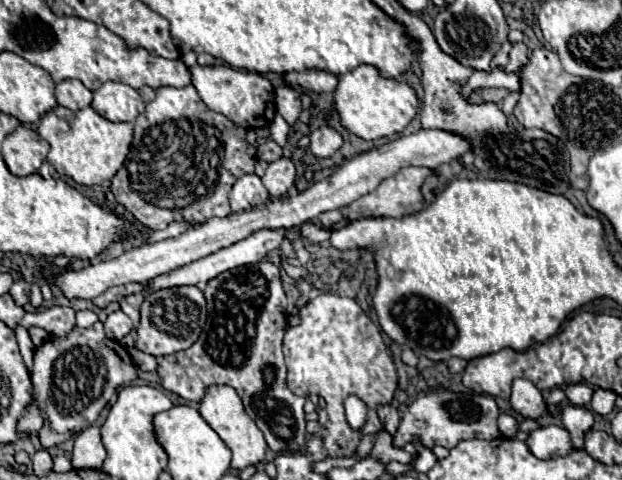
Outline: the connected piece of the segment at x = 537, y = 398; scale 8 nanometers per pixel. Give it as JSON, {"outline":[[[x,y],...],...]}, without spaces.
{"outline":[[[524,378],[514,380],[512,384],[512,394],[510,394],[510,406],[524,418],[540,418],[546,414],[546,404],[540,394],[540,390]]]}

